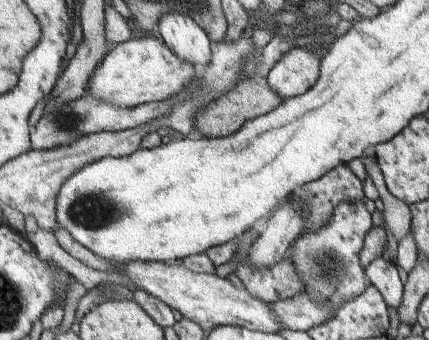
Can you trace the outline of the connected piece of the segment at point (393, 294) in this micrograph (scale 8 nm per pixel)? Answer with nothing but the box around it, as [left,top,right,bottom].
[365,257,403,309]

